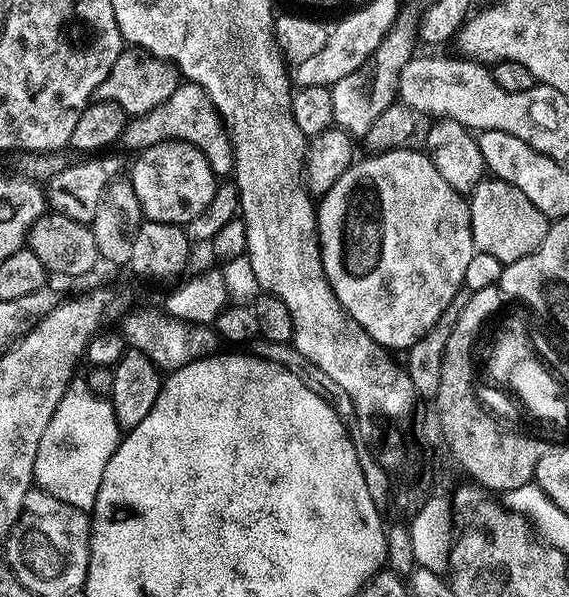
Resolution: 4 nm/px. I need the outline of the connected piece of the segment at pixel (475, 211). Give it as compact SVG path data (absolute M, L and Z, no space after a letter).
M484 177L470 192L471 232L475 242L475 250L481 254L497 257L504 265L513 261L521 261L521 257L529 257L541 241L545 241L545 233L549 220L521 189L509 185L503 179Z

